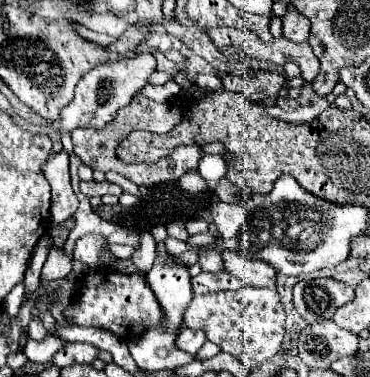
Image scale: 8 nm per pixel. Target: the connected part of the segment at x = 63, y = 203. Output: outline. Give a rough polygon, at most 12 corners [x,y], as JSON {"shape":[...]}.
{"shape":[[68,153],[50,155],[42,173],[51,187],[54,223],[68,221],[76,211],[70,185]]}

